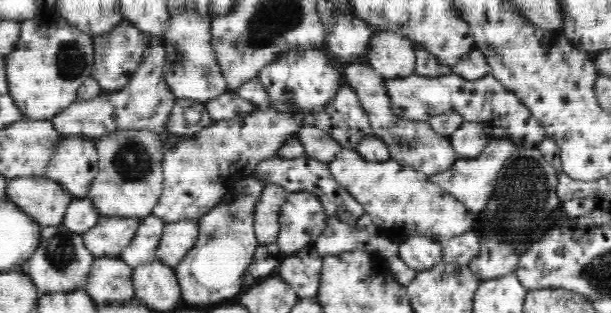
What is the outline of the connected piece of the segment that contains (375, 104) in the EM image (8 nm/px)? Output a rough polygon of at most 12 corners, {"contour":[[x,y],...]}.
{"contour":[[371,64],[342,70],[391,159],[428,177],[458,158],[428,122],[404,123]]}

